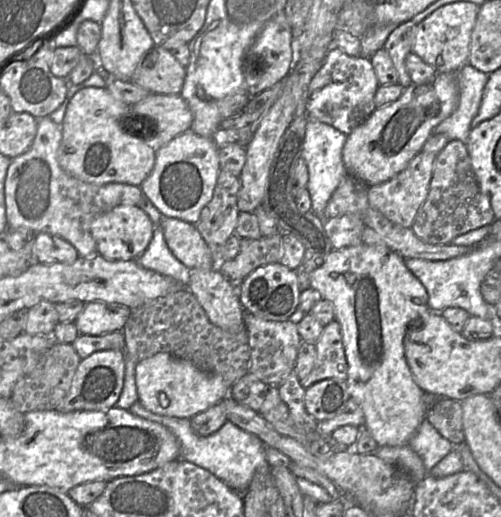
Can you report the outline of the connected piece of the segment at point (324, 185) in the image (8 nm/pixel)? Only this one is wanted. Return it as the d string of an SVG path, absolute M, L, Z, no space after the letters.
M307 116L305 139L301 158L306 162L309 178L306 188L311 198L311 211L325 220L324 211L333 192L346 174L342 160L342 149L347 136L331 125Z

